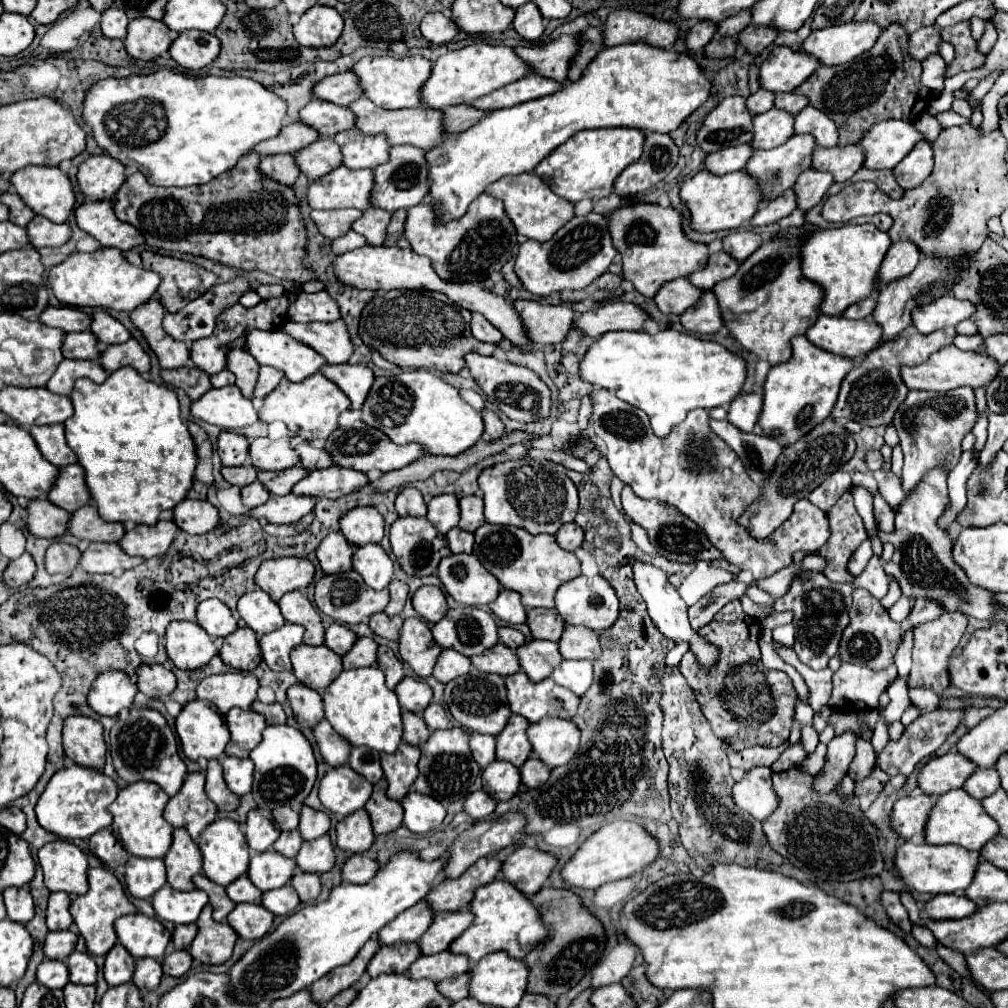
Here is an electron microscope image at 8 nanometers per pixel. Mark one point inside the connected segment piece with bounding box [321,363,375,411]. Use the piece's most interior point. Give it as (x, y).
(355, 381)

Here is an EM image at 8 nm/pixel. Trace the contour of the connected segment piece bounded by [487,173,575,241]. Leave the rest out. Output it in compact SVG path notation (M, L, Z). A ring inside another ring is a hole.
M521 173L499 179L497 183L487 187L487 193L493 193L497 199L505 203L505 211L511 217L517 233L533 241L549 241L575 215L575 205L555 195L551 187L545 181L541 181L535 173Z

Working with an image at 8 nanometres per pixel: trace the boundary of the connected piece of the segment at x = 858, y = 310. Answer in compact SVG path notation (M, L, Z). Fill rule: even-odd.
M867 297L867 299L863 299L863 301L857 301L857 303L853 303L851 307L847 307L845 309L845 317L847 319L865 319L865 317L869 317L871 313L873 313L873 307L877 305L877 299L875 297Z

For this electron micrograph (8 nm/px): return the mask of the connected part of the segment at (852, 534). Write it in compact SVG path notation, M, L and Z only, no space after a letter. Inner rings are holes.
M849 491L843 493L837 499L837 503L827 511L827 519L829 519L831 537L827 539L825 547L821 547L821 551L813 551L813 553L801 553L801 551L797 551L797 555L793 555L793 561L805 559L805 555L823 555L823 559L825 559L825 571L823 571L823 575L829 581L835 581L835 583L851 583L855 577L847 571L847 565L849 565L849 559L853 557L853 553L857 551L857 547L867 539L867 533L865 533L861 517L859 517L859 513L855 509L853 495Z

